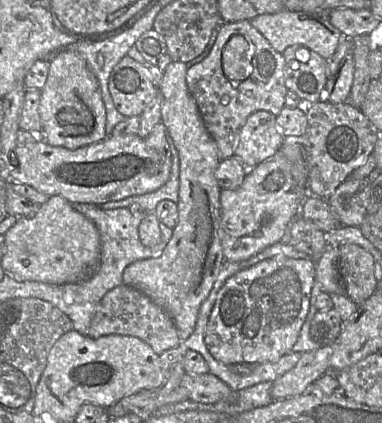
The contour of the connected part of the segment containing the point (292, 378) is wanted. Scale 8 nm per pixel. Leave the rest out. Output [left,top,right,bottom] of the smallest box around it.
[272,346,333,400]

